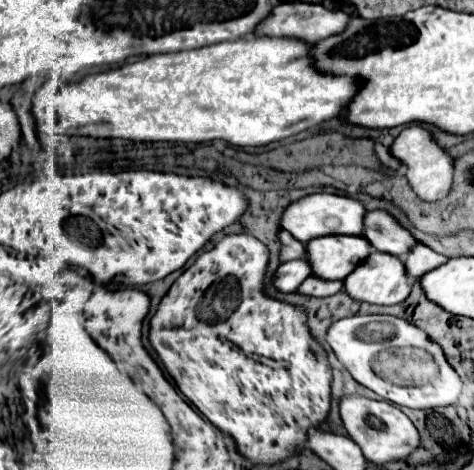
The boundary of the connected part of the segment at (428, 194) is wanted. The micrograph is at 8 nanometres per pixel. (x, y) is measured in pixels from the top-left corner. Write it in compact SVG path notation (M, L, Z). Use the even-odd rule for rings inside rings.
M408 126L400 132L400 136L394 140L392 144L392 156L396 156L402 164L408 166L406 170L406 178L410 182L410 186L414 188L414 192L426 200L426 202L434 202L434 200L442 200L450 190L452 190L452 176L454 176L454 158L448 154L446 148L442 148L438 144L438 140L432 136L430 130L426 130L424 126Z

